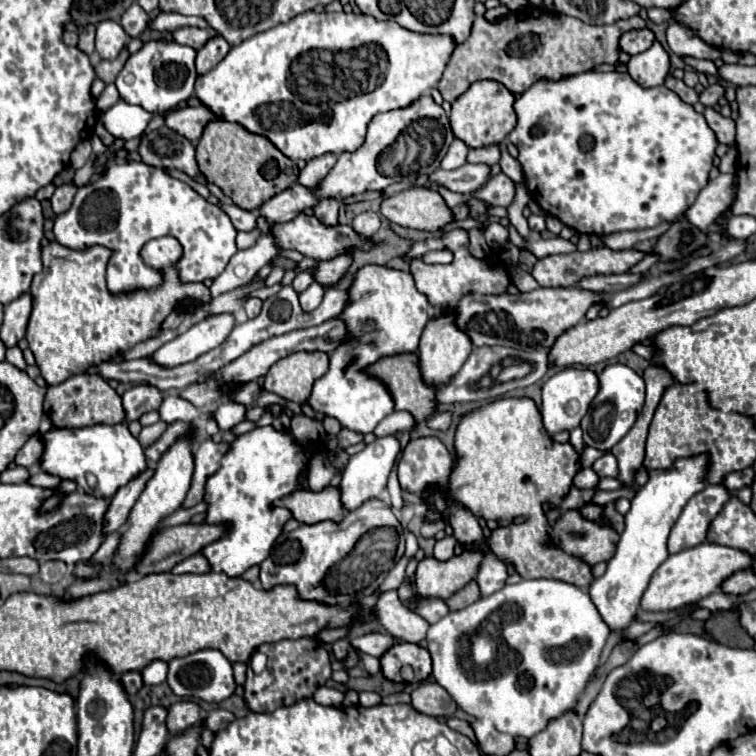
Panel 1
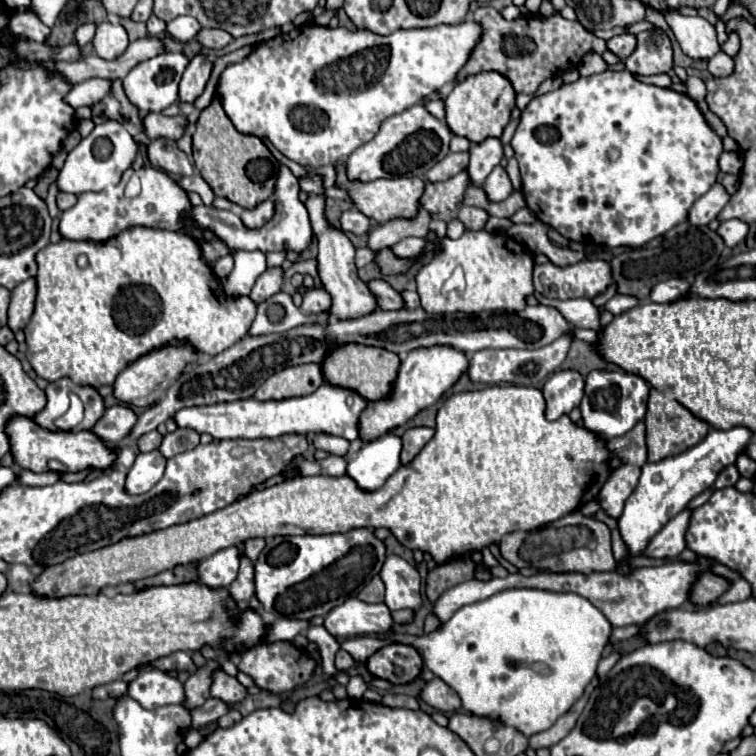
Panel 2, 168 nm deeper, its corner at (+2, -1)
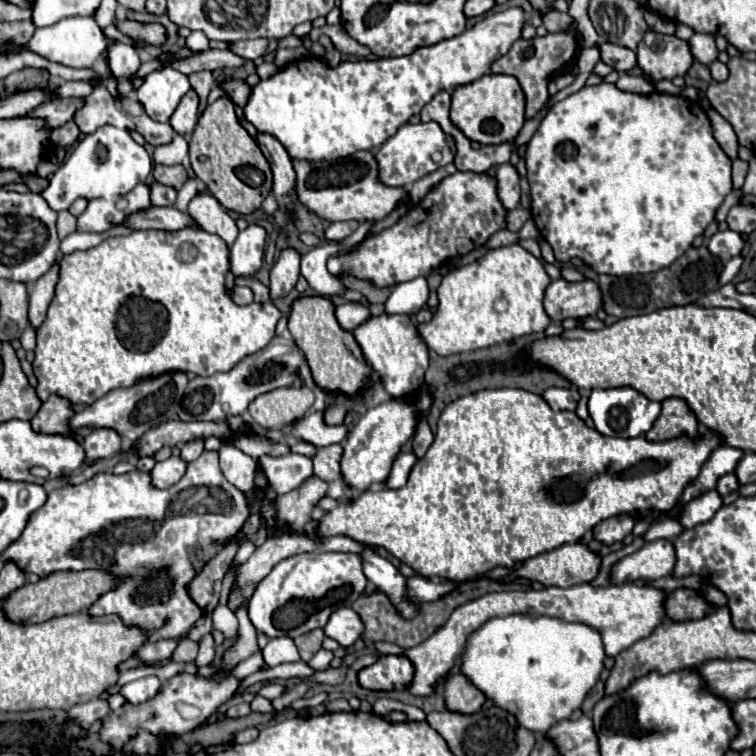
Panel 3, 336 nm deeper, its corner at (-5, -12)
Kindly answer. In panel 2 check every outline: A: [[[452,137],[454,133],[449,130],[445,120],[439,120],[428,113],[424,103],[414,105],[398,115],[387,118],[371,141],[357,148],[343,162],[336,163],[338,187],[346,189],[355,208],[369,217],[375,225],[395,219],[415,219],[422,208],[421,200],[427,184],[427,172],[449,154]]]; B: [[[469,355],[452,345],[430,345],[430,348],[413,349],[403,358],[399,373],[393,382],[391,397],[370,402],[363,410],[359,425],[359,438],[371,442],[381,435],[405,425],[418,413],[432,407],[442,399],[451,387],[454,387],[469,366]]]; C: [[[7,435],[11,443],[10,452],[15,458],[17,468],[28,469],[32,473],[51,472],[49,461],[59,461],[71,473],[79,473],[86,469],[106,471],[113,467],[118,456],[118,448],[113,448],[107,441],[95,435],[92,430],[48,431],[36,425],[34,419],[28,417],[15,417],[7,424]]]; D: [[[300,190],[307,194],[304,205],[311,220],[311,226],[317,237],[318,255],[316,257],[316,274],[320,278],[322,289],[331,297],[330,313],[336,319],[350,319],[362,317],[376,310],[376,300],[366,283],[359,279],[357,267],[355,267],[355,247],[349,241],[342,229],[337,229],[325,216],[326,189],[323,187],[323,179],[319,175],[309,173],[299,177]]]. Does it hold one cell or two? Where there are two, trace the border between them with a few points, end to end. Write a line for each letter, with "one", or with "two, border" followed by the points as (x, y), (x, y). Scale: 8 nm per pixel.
A: two, border (343, 162), (346, 176), (352, 181), (367, 182), (396, 176), (418, 176), (424, 181)
B: one
C: one
D: one

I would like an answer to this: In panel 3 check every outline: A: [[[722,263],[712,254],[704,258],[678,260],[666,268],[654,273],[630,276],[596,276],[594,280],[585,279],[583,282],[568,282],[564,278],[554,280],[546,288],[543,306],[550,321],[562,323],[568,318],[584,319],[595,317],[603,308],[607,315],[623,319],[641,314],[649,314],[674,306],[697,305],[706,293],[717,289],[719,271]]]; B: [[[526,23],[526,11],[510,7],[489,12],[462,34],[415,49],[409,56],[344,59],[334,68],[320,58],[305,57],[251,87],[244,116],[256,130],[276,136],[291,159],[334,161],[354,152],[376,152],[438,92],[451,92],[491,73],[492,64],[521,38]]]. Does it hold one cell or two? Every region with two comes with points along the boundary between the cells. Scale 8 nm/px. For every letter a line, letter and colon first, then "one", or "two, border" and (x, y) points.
A: two, border (594, 279), (599, 288), (603, 307)
B: one

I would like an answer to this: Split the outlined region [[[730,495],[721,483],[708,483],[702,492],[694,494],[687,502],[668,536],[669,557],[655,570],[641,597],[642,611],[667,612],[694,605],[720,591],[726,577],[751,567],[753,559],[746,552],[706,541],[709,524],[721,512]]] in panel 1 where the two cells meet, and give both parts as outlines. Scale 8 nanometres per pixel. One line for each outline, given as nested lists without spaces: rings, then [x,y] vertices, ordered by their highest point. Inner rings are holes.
[[[708,483],[683,508],[668,536],[668,552],[676,554],[706,541],[709,524],[730,498],[725,486]]]
[[[705,541],[693,548],[669,554],[655,570],[649,585],[641,597],[640,609],[651,612],[667,612],[694,605],[705,597],[720,591],[722,581],[739,570],[751,567],[753,559],[746,552],[734,550]]]

